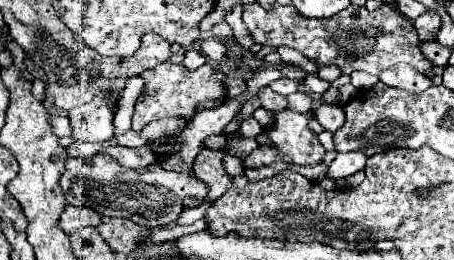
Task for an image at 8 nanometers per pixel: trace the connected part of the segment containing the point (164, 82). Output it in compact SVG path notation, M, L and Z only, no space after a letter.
M160 63L144 73L140 73L144 79L144 91L136 99L135 111L132 116L132 129L140 131L147 123L153 120L160 120L170 117L188 117L194 115L194 109L200 101L204 99L226 99L222 81L224 73L216 71L212 65L204 63L196 71L184 69L184 65L174 65L174 63Z

